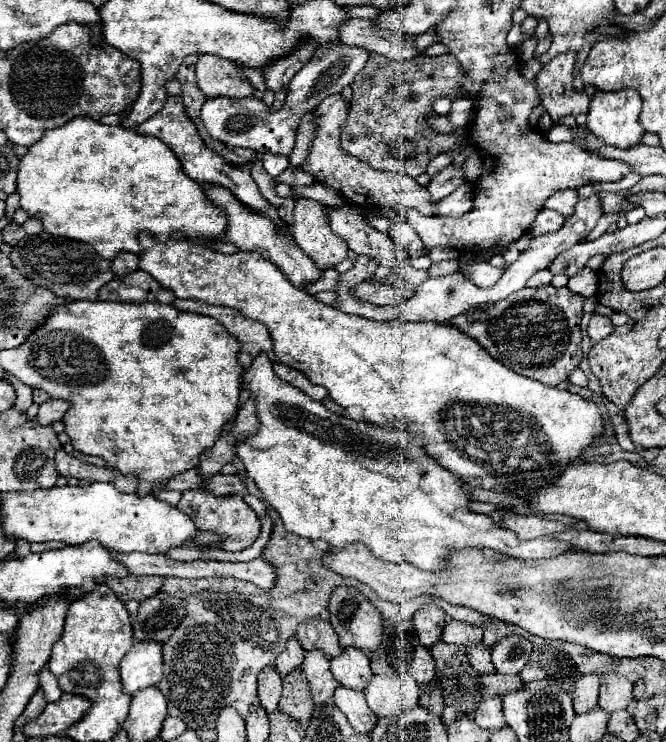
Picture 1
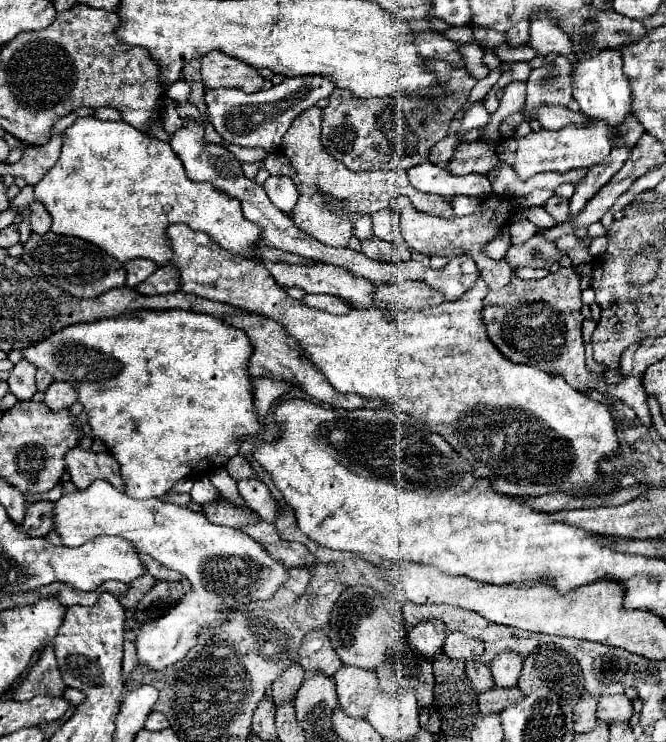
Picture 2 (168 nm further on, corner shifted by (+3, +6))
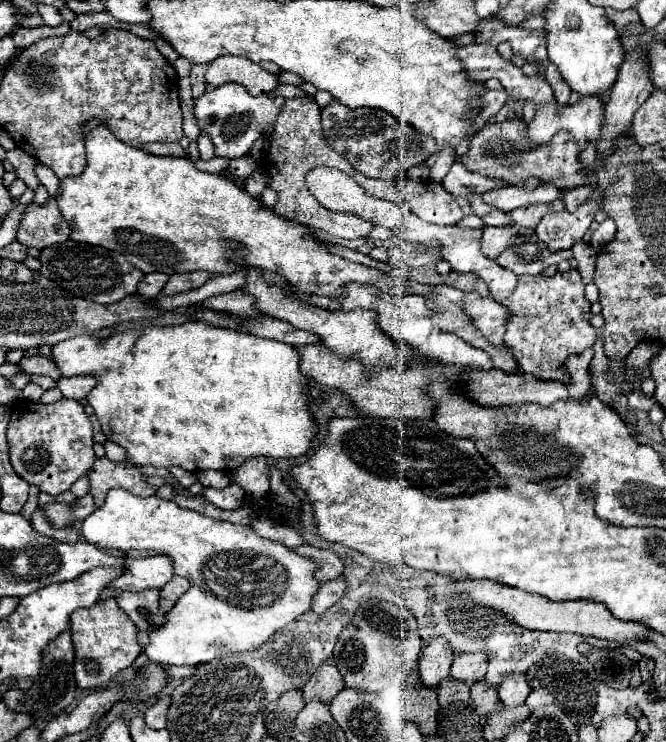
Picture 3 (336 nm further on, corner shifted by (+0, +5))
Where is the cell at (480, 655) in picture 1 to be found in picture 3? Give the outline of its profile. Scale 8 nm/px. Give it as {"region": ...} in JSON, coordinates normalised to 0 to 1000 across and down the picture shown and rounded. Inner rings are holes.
{"region":[[[721,915],[721,920],[709,920],[706,939],[709,939],[718,961],[724,961],[724,964],[733,964],[745,956],[754,956],[754,947],[748,942],[748,929],[733,923],[727,915]]]}

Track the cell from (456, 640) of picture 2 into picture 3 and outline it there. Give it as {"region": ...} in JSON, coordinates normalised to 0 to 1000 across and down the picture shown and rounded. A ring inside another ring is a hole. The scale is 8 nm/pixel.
{"region":[[[727,877],[682,883],[676,910],[688,918],[718,918],[727,912],[733,899],[733,883]]]}

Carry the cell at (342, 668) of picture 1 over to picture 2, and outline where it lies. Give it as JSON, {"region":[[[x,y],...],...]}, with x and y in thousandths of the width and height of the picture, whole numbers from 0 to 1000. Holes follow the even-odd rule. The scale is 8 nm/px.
{"region":[[[515,898],[500,911],[509,938],[509,954],[527,968],[551,968],[551,954],[566,935],[569,916],[563,906]]]}

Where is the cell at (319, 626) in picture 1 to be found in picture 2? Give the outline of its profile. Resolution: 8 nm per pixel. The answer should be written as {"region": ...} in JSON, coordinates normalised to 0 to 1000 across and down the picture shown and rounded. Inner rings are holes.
{"region":[[[470,849],[458,857],[452,871],[452,898],[461,908],[482,906],[488,911],[500,911],[512,900],[512,889],[500,881],[497,865],[485,849]]]}

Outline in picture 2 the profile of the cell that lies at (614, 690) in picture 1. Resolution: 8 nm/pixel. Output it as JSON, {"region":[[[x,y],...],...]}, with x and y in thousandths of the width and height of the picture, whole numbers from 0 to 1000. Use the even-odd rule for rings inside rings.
{"region":[[[938,935],[923,938],[902,938],[896,949],[896,970],[902,976],[923,976],[923,973],[944,973],[950,962],[950,951]]]}

